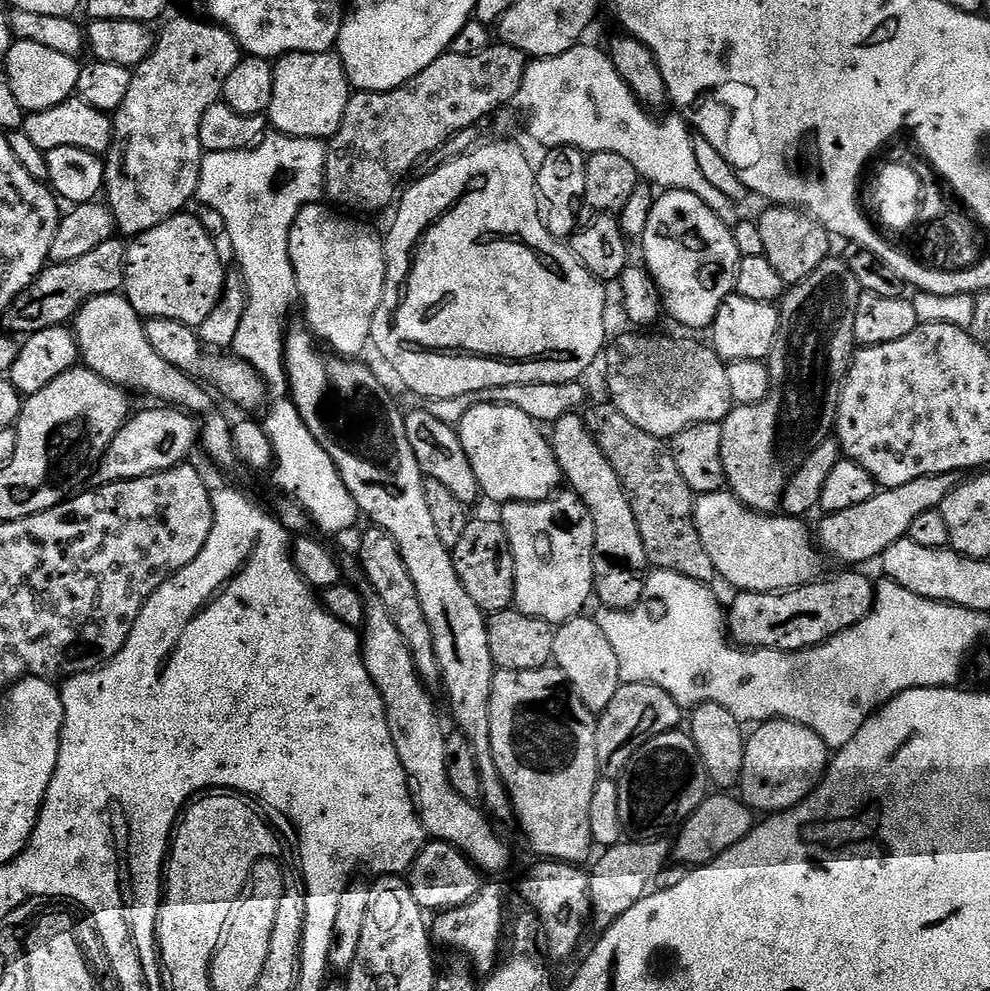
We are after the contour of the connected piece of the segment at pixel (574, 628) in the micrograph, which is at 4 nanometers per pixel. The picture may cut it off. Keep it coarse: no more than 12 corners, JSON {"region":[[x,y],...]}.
{"region":[[591,615],[556,628],[554,664],[594,714],[622,683]]}

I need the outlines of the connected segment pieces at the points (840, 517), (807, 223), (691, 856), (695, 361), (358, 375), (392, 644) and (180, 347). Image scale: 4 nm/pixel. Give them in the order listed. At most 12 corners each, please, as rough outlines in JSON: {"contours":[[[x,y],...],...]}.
{"contours":[[[954,472],[877,490],[829,512],[819,551],[844,566],[875,561],[956,489]],[[801,209],[758,217],[763,253],[785,285],[829,259],[830,233]],[[709,794],[675,833],[674,856],[708,866],[754,827],[753,809]],[[672,336],[606,348],[610,402],[661,438],[734,405],[716,349]],[[284,338],[288,390],[410,570],[493,817],[497,674],[426,502],[405,413],[356,358]],[[362,595],[360,656],[420,824],[481,873],[512,852],[448,780],[444,732],[394,618]],[[145,321],[150,346],[244,410],[263,407],[264,380],[244,360],[206,353],[195,329]]]}

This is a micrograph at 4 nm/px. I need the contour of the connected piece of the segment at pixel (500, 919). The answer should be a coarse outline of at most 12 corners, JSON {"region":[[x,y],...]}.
{"region":[[504,892],[479,894],[431,921],[439,947],[453,948],[477,973],[502,956]]}

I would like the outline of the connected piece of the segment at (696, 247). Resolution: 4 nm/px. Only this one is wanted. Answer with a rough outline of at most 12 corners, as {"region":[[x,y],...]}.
{"region":[[698,194],[652,201],[642,264],[663,311],[711,329],[733,295],[733,229]]}

